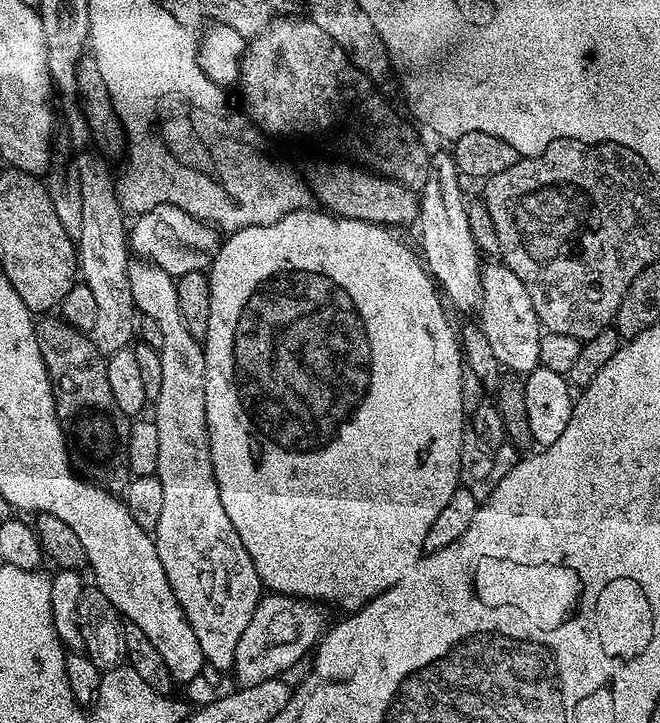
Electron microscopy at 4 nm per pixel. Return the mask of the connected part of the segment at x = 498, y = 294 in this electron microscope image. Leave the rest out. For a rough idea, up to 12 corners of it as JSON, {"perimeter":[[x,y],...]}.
{"perimeter":[[483,265],[478,317],[512,374],[541,367],[542,329],[522,278]]}

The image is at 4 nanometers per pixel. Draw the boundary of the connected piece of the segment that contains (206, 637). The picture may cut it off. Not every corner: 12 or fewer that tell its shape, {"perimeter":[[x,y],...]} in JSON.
{"perimeter":[[129,263],[162,329],[154,533],[209,669],[231,673],[262,585],[222,507],[204,346],[173,276]]}

